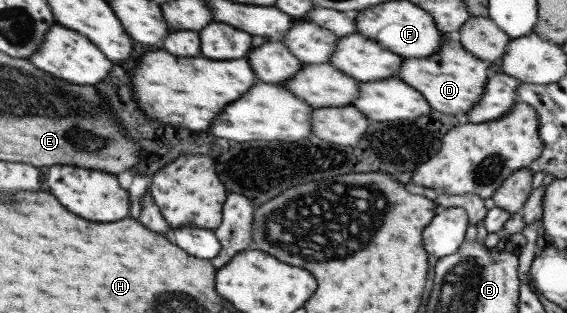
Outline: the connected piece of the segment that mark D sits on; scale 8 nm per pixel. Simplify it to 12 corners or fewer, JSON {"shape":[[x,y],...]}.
{"shape":[[459,32],[429,58],[405,58],[398,77],[433,110],[465,116],[490,76]]}

